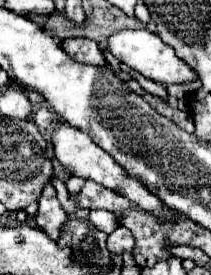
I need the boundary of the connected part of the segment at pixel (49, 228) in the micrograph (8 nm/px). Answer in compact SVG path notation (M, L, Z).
M47 184L41 192L41 198L39 198L37 226L55 240L57 234L61 234L65 220L67 220L67 214L55 196L55 188L51 184Z

